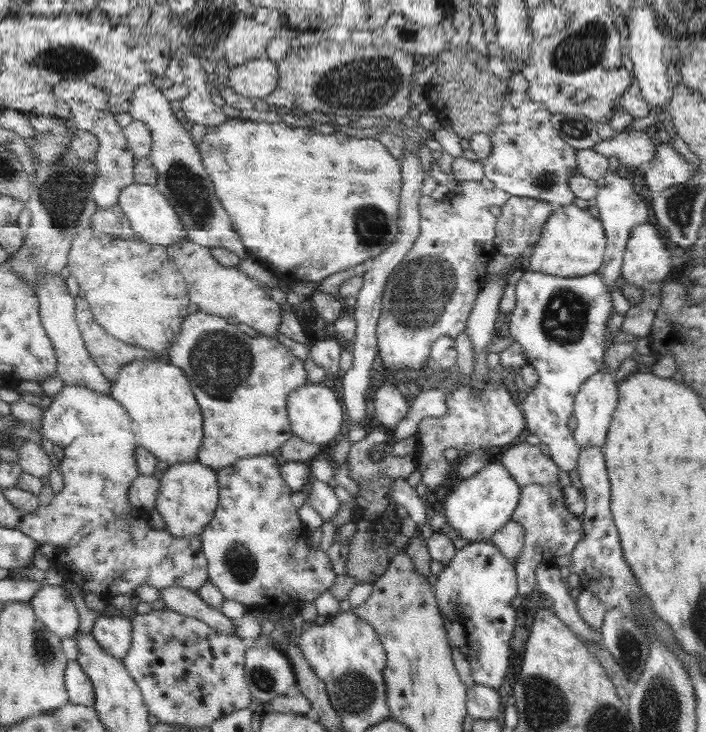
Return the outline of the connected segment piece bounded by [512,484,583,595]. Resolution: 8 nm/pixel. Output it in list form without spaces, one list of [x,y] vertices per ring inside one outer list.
[[[528,484],[522,488],[519,508],[512,516],[515,522],[519,522],[525,528],[525,547],[515,564],[515,570],[518,573],[519,595],[536,592],[537,565],[569,555],[583,534],[580,518],[565,509],[561,489],[559,484]]]

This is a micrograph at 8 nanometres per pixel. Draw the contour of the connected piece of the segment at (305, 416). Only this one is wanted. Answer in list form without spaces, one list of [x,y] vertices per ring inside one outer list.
[[[309,381],[297,391],[293,391],[288,399],[288,412],[294,434],[307,442],[324,445],[341,434],[343,418],[345,418],[343,406],[341,406],[337,394],[323,383]]]

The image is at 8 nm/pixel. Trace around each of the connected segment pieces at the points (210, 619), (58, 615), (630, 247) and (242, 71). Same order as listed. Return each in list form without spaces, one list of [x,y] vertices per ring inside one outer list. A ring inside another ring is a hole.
[[[181,587],[167,588],[160,592],[165,606],[175,612],[183,613],[206,622],[220,633],[230,634],[234,630],[231,618],[220,609],[207,604],[197,593]]]
[[[45,585],[30,604],[35,614],[61,638],[75,637],[80,627],[79,609],[64,587]]]
[[[644,222],[633,226],[622,254],[619,282],[624,281],[641,289],[650,282],[663,281],[667,278],[671,258],[659,235],[657,229],[650,223]]]
[[[268,57],[251,60],[228,72],[228,86],[251,100],[266,100],[278,85],[278,64]]]

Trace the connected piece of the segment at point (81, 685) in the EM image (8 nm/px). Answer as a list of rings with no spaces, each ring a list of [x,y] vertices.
[[[71,660],[66,670],[66,687],[70,693],[70,702],[83,706],[96,705],[96,692],[90,676],[79,665],[78,661]]]

